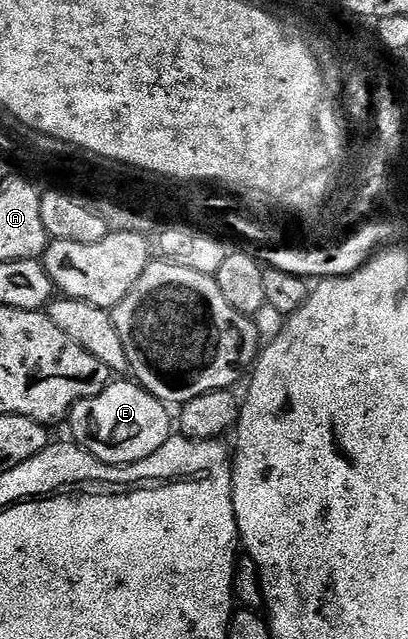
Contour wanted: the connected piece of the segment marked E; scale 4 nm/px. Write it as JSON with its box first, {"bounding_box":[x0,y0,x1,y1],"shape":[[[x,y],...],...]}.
{"bounding_box":[68,380,172,466],"shape":[[[114,380],[96,396],[77,402],[70,409],[68,423],[70,422],[70,430],[74,433],[73,441],[83,450],[87,450],[93,458],[99,458],[101,462],[107,462],[110,466],[127,466],[152,456],[152,452],[156,452],[156,448],[163,446],[172,437],[172,430],[170,430],[172,416],[170,420],[170,414],[166,410],[169,410],[167,403],[151,396],[137,382]]]}

